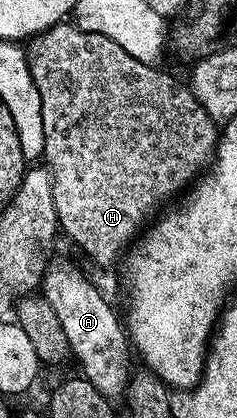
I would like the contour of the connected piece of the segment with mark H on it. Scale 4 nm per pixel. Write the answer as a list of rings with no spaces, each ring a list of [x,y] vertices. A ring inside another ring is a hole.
[[[63,21],[33,36],[25,48],[26,61],[30,64],[30,76],[40,93],[40,105],[44,117],[44,156],[45,166],[50,168],[52,177],[52,197],[56,201],[56,213],[61,234],[67,235],[88,258],[102,267],[110,267],[121,260],[129,251],[140,232],[173,200],[181,196],[190,184],[211,166],[218,150],[220,138],[219,124],[214,124],[215,116],[206,111],[195,97],[193,90],[185,82],[177,83],[166,71],[158,71],[157,66],[150,66],[138,61],[124,49],[102,36],[100,32],[82,32],[73,22]]]

